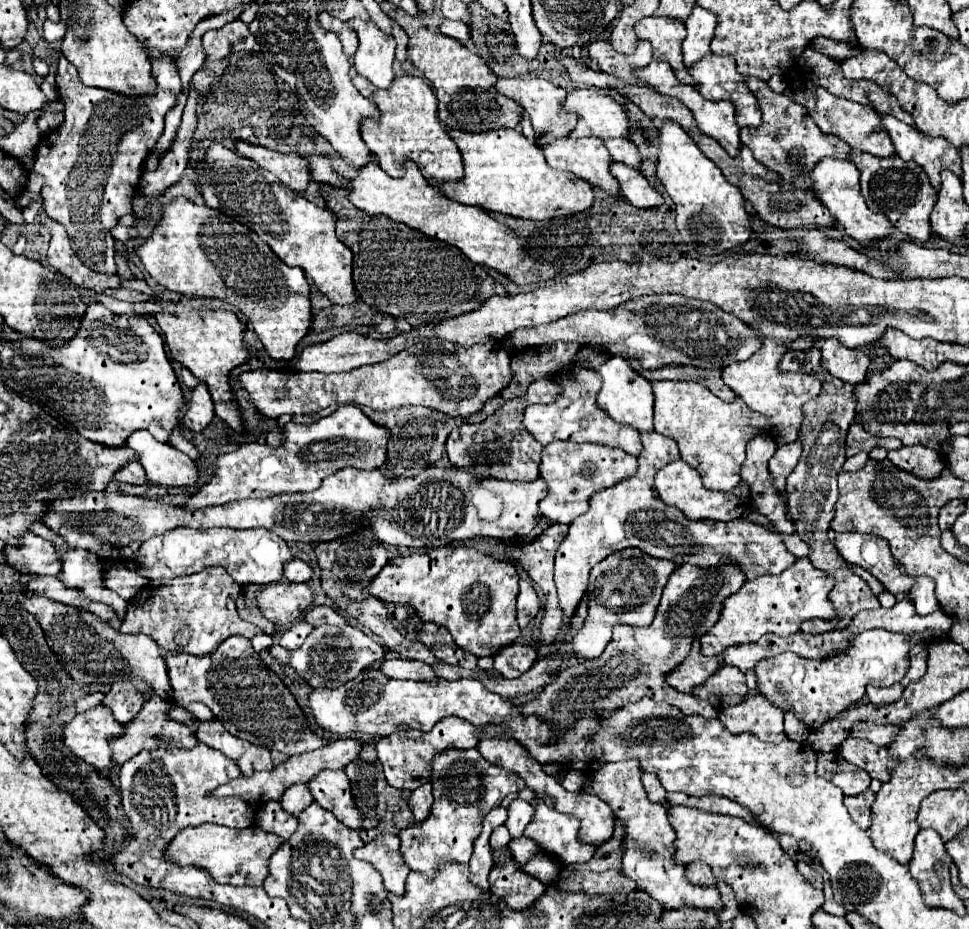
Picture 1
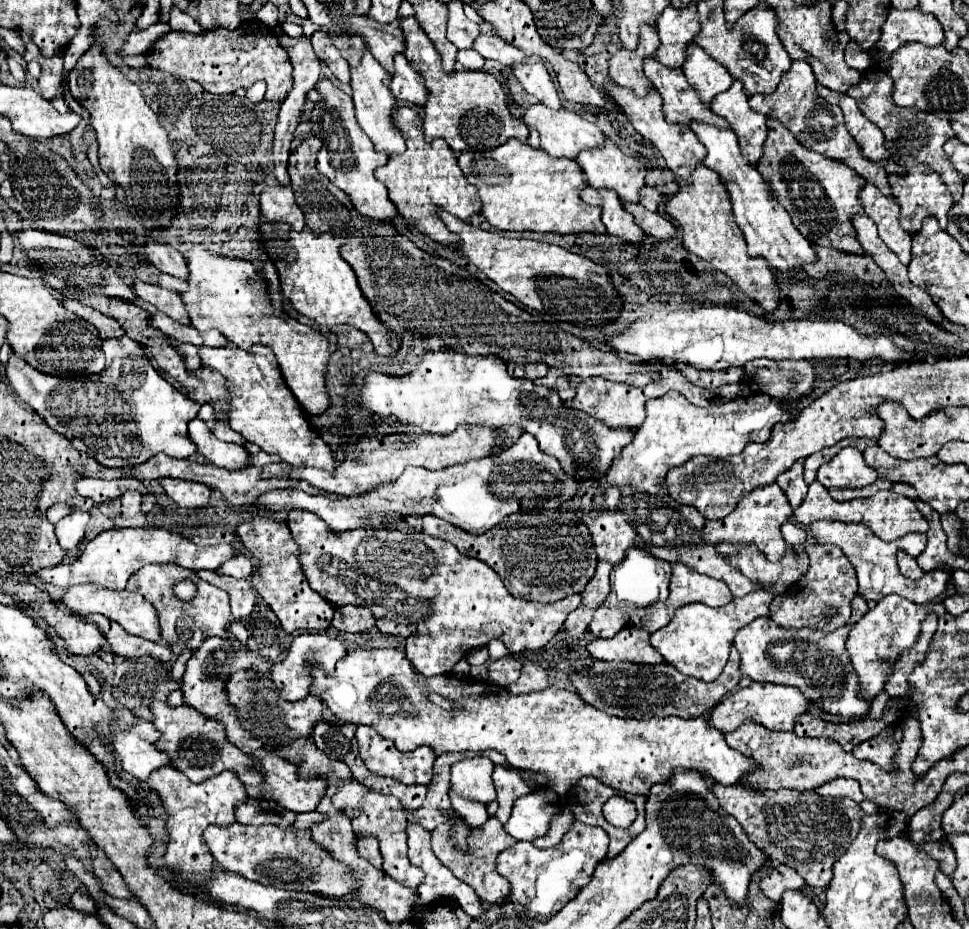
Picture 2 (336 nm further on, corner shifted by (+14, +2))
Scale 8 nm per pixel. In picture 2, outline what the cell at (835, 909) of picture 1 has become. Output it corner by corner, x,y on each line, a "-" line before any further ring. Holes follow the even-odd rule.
714,785
712,793
722,809
738,819
748,837
772,861
780,861
798,871
808,887
824,889
832,879
832,865
848,849
860,831
864,811
852,799
822,799
814,791
756,791
746,787

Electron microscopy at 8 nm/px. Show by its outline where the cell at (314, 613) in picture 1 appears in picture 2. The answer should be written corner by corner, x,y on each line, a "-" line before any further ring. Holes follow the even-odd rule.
198,571
198,577
228,591
232,615
236,621
248,619
252,615
256,605
256,591
248,579
234,579
228,575
220,575
216,571

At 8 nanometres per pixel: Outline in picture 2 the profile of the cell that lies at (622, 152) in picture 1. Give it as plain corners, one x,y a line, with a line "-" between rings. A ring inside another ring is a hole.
644,185
640,191
642,191
642,193
640,193
640,203
642,203
646,209
656,211
656,209
658,209
658,203
660,203
660,199
662,199
660,191
656,191
654,187
648,187
648,185

